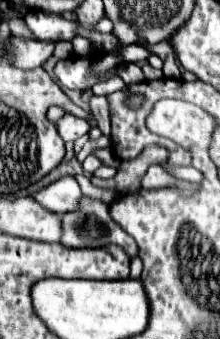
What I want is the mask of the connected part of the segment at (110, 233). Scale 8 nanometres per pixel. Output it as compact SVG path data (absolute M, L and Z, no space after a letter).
M90 196L80 198L80 206L72 214L62 214L64 236L62 246L68 248L102 248L104 244L118 244L128 256L138 254L136 242L112 222L108 214L108 204L94 200Z

